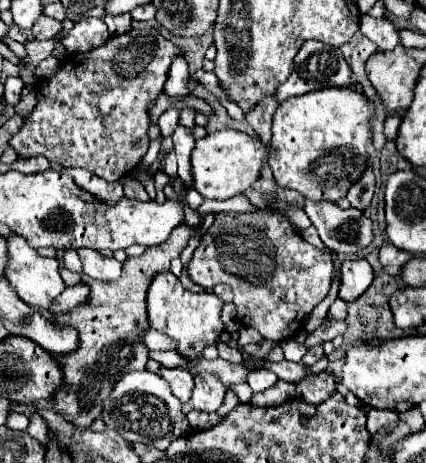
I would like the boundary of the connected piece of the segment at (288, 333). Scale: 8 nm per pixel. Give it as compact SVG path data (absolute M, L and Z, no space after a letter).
M216 213L216 221L192 255L188 275L194 283L230 285L240 323L256 329L264 339L284 341L302 329L312 309L328 295L334 261L330 251L316 249L294 233L286 215Z

